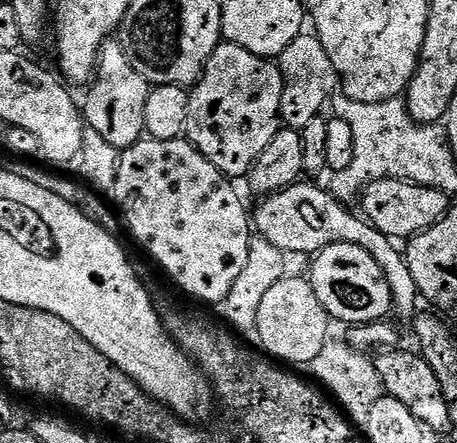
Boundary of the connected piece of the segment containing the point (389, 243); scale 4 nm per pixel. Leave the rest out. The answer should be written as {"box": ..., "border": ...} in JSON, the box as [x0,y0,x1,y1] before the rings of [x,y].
{"box":[252,182,420,324],"border":[[[297,182],[297,183],[293,184],[291,187],[284,188],[282,191],[276,192],[275,194],[267,196],[264,199],[261,199],[259,201],[260,206],[257,208],[256,212],[254,210],[252,220],[254,223],[255,231],[261,236],[261,239],[264,239],[264,240],[270,242],[270,244],[272,246],[278,247],[280,252],[283,252],[283,253],[289,254],[289,255],[291,255],[291,253],[292,253],[292,254],[309,254],[309,256],[310,256],[310,255],[313,255],[315,253],[320,252],[322,249],[325,249],[326,246],[336,245],[336,244],[346,244],[346,245],[354,245],[354,246],[361,247],[362,250],[364,250],[365,252],[370,254],[370,256],[372,258],[374,258],[374,262],[377,262],[378,266],[380,266],[382,269],[383,276],[386,278],[387,285],[390,286],[392,306],[394,309],[395,316],[397,315],[399,320],[402,322],[406,322],[406,324],[413,323],[413,321],[418,313],[418,307],[416,307],[416,306],[417,306],[418,302],[420,303],[420,295],[417,290],[417,283],[414,282],[413,274],[409,270],[408,261],[405,258],[405,255],[401,251],[399,253],[397,250],[397,248],[399,248],[399,247],[391,239],[389,239],[388,236],[382,234],[380,231],[377,230],[377,228],[373,227],[372,224],[370,224],[370,223],[368,223],[368,221],[364,220],[363,217],[360,217],[357,213],[354,213],[355,214],[354,215],[354,214],[348,212],[345,209],[347,207],[341,201],[339,201],[335,196],[333,196],[332,193],[330,193],[327,189],[322,190],[312,184],[304,184],[304,183],[305,182]]]}

